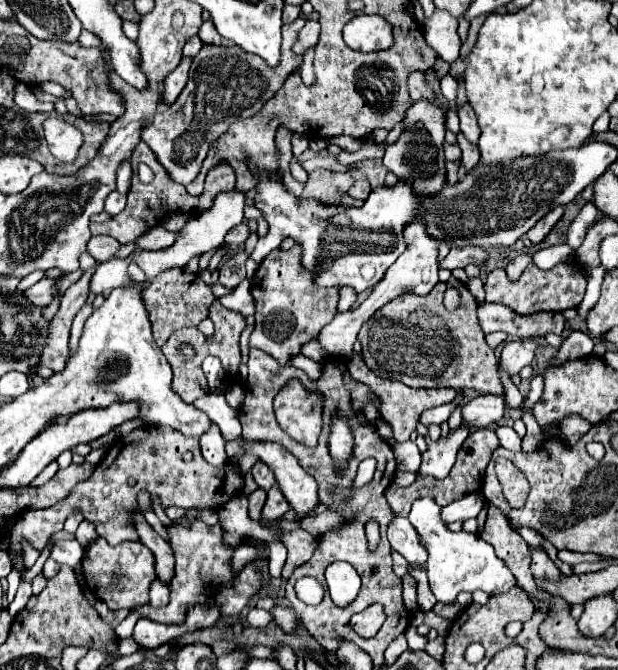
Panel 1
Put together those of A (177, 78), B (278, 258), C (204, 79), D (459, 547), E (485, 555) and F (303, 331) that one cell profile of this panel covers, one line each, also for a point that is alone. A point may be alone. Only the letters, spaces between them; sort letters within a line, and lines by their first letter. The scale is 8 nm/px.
A
B F
C
D E

